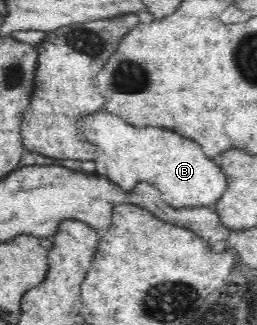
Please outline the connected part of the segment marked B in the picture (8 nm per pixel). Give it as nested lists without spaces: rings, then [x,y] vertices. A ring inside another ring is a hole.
[[[100,110],[86,118],[80,118],[80,128],[82,128],[84,136],[92,144],[98,146],[98,156],[94,160],[95,172],[106,177],[124,191],[132,190],[140,183],[148,183],[154,185],[161,192],[161,197],[166,204],[174,208],[186,208],[206,207],[208,204],[215,204],[227,189],[226,173],[221,169],[221,166],[216,166],[210,158],[206,158],[202,148],[196,142],[182,138],[176,132],[170,132],[164,128],[152,128],[152,126],[136,128],[136,126],[124,122],[122,118],[108,114],[106,110]]]

